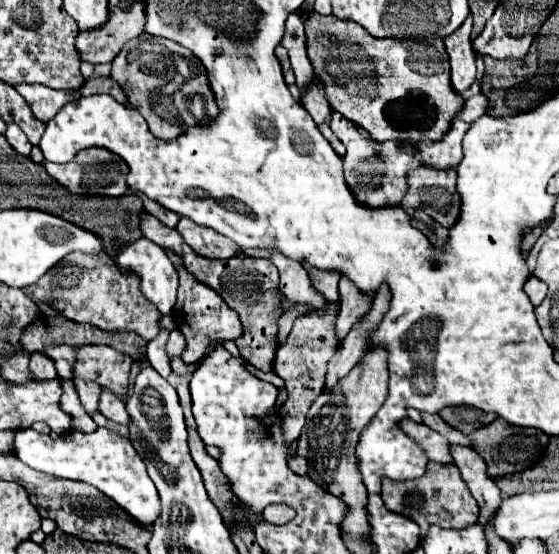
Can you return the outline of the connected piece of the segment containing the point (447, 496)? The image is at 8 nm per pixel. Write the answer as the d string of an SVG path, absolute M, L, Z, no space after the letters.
M428 462L426 474L422 478L410 480L410 482L390 482L390 480L384 480L382 482L382 498L384 498L384 504L386 504L388 510L398 512L398 514L408 516L414 522L418 522L422 536L424 536L424 532L428 530L430 524L438 524L440 528L466 528L466 526L478 522L478 504L476 504L474 496L470 494L468 486L464 484L464 480L460 478L460 470L454 464Z

